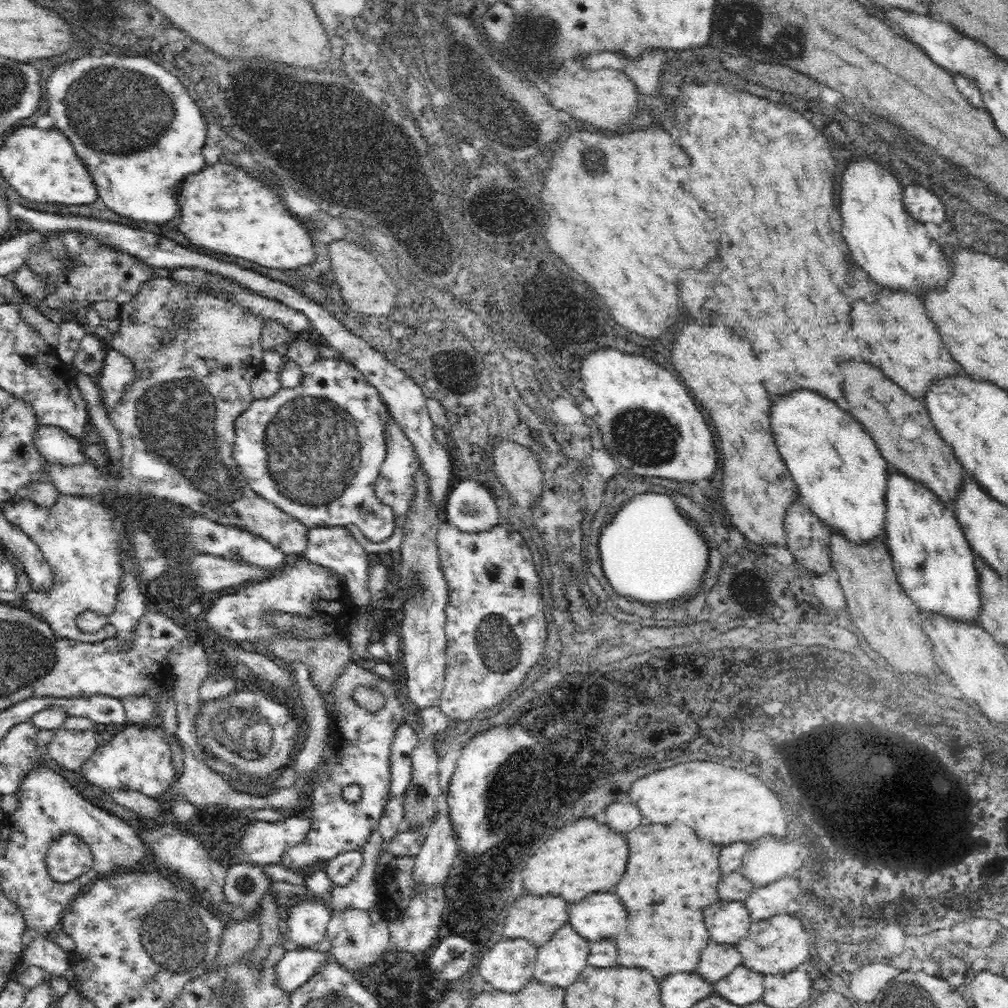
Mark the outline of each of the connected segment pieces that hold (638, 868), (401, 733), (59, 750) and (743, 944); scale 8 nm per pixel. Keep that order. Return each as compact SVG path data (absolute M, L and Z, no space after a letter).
M672 822L670 826L642 824L636 830L632 830L626 840L630 848L628 870L620 880L620 884L616 884L616 892L628 912L636 912L652 906L654 902L660 900L662 894L670 896L674 888L680 894L682 888L686 888L684 898L686 898L686 906L690 908L694 906L706 908L718 902L718 894L716 894L716 886L720 882L718 854L722 846L716 846L710 840L700 840L696 832L682 822Z
M402 723L395 732L391 746L389 798L404 795L412 782L411 756L418 746L418 733L408 723Z
M63 727L54 731L54 738L48 744L48 754L52 761L75 771L81 769L97 747L94 729L75 731Z
M784 913L771 916L766 920L751 923L748 936L744 936L735 944L742 957L742 965L754 972L763 975L772 975L792 972L797 967L805 967L808 963L808 948L810 948L810 936L796 920L795 916L786 916Z

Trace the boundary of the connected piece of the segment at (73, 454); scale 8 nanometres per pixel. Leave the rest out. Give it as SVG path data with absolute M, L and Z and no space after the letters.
M38 424L32 439L36 449L46 457L47 462L72 466L87 461L79 438L69 435L63 428Z

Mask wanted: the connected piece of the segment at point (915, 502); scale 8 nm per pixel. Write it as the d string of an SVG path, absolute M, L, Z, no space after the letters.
M890 474L886 504L885 543L897 580L911 601L921 612L947 616L958 623L977 622L982 608L977 556L959 525L954 507L904 474Z

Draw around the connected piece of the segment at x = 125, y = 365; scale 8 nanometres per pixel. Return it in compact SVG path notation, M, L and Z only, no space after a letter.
M113 348L106 353L104 368L97 375L102 404L108 410L119 403L127 386L135 379L133 362Z

